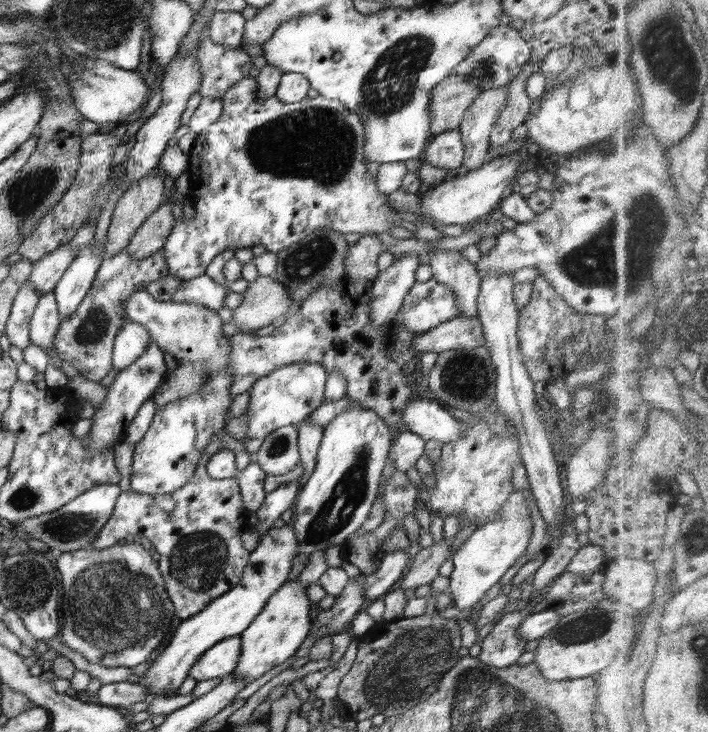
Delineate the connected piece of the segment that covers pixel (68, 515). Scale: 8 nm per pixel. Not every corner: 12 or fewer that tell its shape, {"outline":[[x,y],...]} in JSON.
{"outline":[[116,484],[11,526],[54,560],[90,548],[110,520]]}

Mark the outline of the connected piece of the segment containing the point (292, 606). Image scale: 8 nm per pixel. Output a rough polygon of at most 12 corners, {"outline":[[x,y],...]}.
{"outline":[[286,581],[244,632],[232,676],[245,686],[286,662],[313,619]]}

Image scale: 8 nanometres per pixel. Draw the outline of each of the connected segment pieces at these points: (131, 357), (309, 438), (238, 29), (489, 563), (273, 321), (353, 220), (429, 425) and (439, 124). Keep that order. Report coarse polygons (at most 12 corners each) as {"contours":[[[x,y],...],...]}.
{"contours":[[[126,320],[114,339],[112,364],[121,371],[150,347],[148,331]],[[299,423],[297,445],[305,468],[302,486],[314,472],[324,426]],[[214,11],[208,36],[241,48],[246,20],[241,12]],[[515,489],[452,556],[449,592],[478,603],[526,552],[532,518]],[[258,276],[233,310],[236,334],[277,325],[295,306],[284,283]],[[237,82],[188,153],[168,276],[403,224],[362,117]],[[435,399],[410,400],[402,424],[422,440],[448,444],[465,424]],[[454,73],[430,95],[431,136],[458,129],[482,92]]]}

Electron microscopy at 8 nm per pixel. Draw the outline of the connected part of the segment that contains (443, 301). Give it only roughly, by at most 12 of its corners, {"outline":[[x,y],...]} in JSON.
{"outline":[[416,281],[395,321],[424,334],[460,317],[456,294]]}

